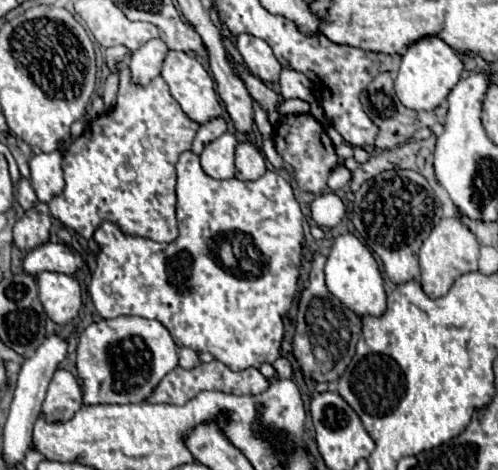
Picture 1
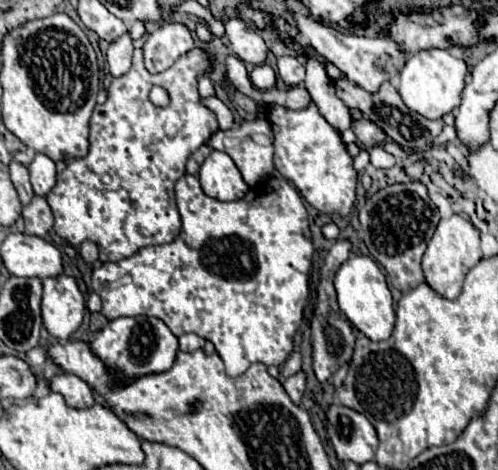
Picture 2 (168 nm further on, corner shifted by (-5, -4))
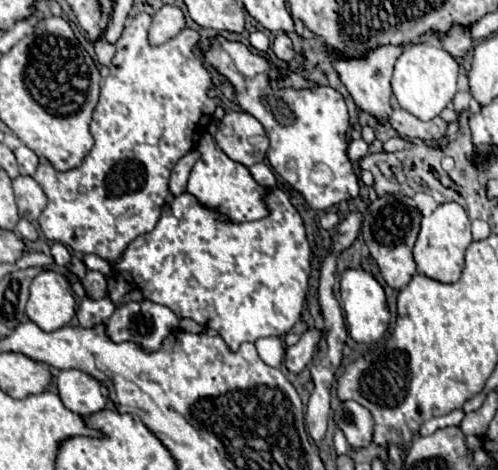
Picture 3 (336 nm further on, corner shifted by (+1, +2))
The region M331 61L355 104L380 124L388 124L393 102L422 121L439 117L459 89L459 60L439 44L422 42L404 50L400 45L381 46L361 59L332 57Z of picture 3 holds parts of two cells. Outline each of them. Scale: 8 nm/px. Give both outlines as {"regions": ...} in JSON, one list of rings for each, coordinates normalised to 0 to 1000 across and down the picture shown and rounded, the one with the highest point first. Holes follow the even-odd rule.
{"regions":[[[[847,89],[819,98],[791,140],[785,166],[791,217],[841,255],[861,257],[882,249],[892,230],[906,226],[920,196],[920,130],[882,94]]],[[[803,96],[765,98],[737,113],[735,121],[725,126],[693,128],[681,121],[667,121],[667,138],[681,157],[685,174],[693,179],[709,215],[721,230],[745,243],[757,260],[777,266],[783,240],[789,236],[789,194],[785,166],[797,123],[807,115]]]]}

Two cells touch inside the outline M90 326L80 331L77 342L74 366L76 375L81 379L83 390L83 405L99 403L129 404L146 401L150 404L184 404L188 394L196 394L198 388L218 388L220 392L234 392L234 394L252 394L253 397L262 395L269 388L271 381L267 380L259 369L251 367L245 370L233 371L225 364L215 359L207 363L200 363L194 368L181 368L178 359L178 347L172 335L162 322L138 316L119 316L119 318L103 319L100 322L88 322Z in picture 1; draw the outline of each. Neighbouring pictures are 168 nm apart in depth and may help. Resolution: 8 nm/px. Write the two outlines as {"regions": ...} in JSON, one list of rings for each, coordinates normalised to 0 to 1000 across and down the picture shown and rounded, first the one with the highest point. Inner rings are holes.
{"regions":[[[[239,672],[239,677],[207,679],[201,685],[177,685],[181,694],[161,704],[155,728],[149,779],[153,798],[163,806],[167,830],[167,862],[199,857],[259,860],[287,855],[305,838],[321,809],[359,777],[357,738],[345,713],[325,685],[277,672]]],[[[432,764],[416,772],[402,772],[390,783],[371,785],[361,777],[353,779],[321,809],[293,847],[293,855],[301,860],[369,860],[369,851],[378,851],[378,838],[394,838],[398,826],[438,826],[442,834],[470,834],[470,838],[506,838],[508,845],[526,840],[540,826],[544,811],[536,809],[520,785],[504,781],[492,787],[468,789],[452,774]]]]}

